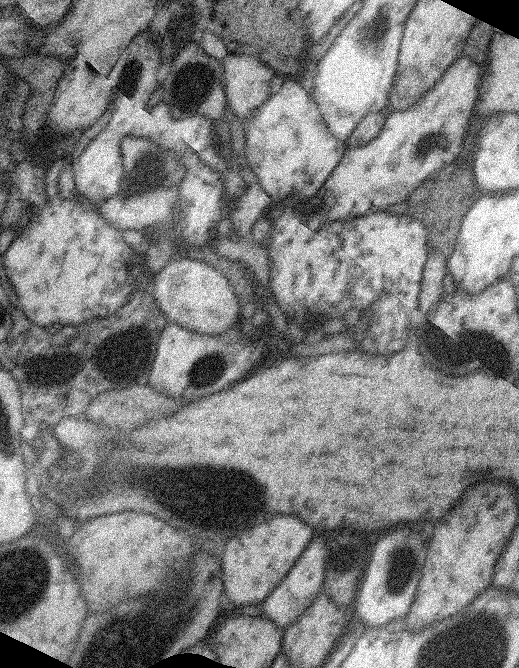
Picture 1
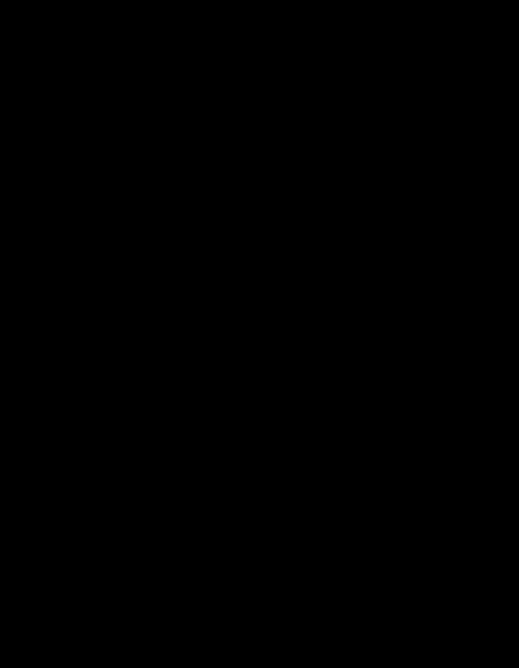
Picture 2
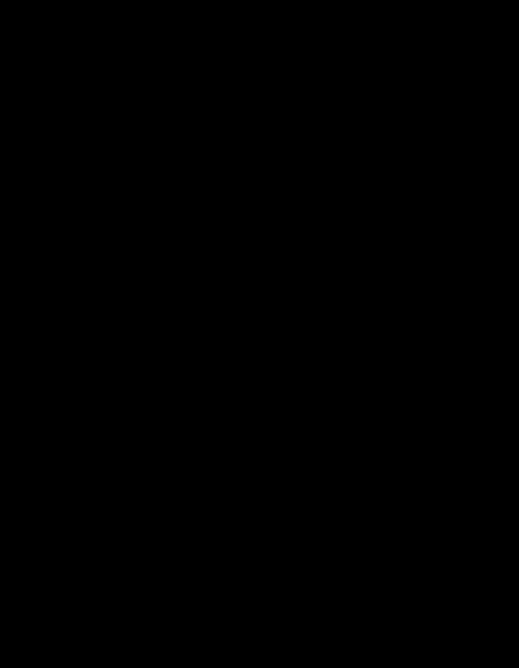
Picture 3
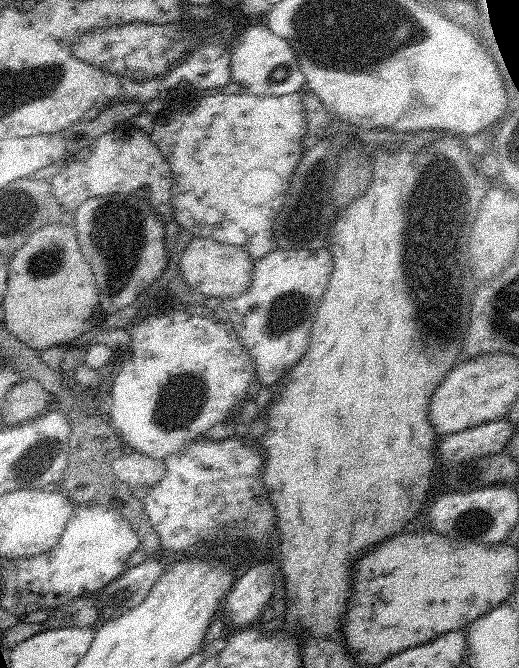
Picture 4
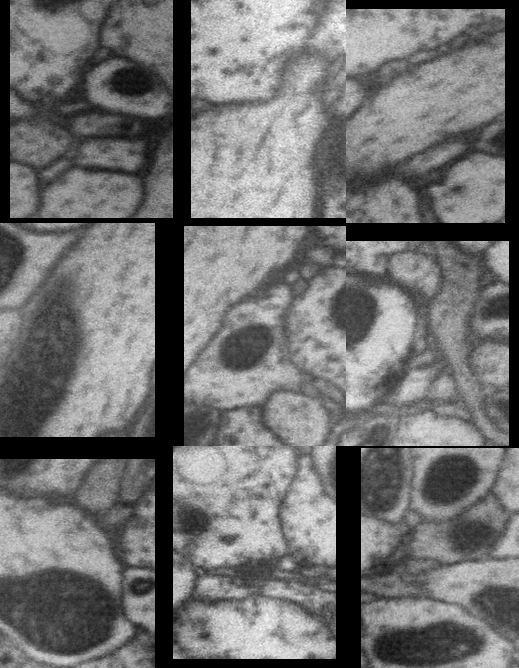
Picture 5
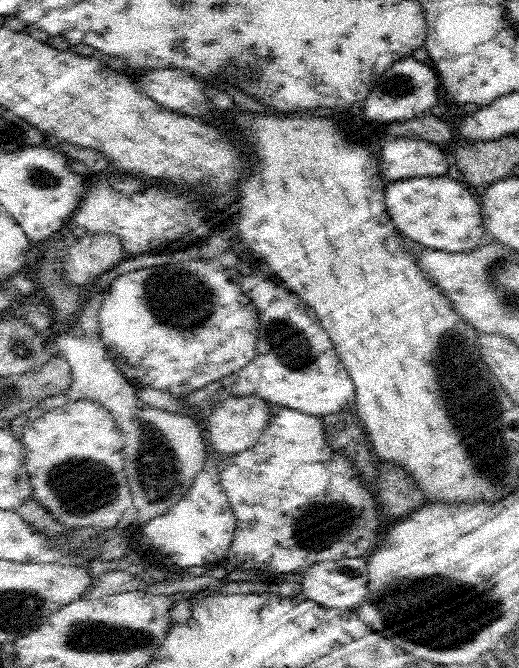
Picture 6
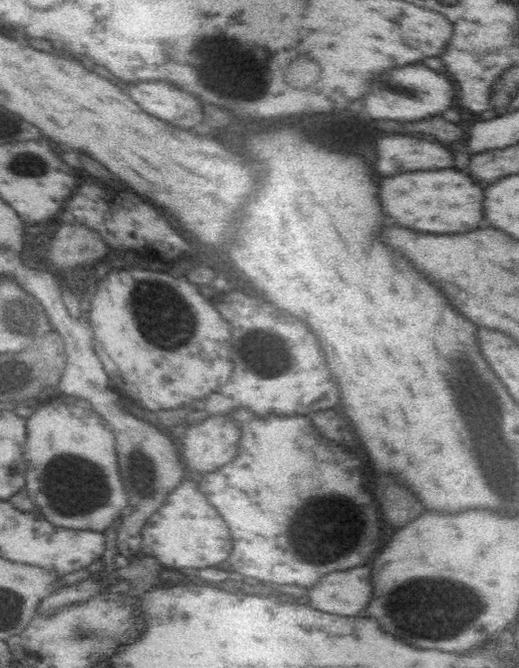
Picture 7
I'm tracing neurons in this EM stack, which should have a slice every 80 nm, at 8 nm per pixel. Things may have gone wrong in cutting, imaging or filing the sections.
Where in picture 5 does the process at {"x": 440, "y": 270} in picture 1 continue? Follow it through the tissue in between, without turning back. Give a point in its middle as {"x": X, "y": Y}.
{"x": 414, "y": 271}

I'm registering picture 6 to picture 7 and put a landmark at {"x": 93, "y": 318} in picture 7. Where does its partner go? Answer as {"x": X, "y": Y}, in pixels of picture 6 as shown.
{"x": 100, "y": 328}

